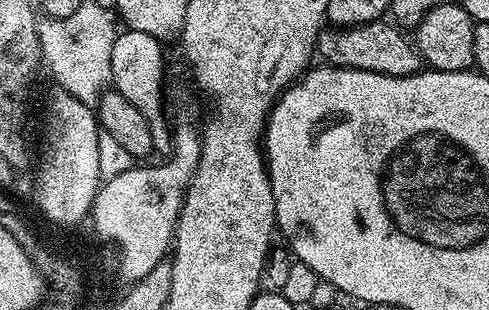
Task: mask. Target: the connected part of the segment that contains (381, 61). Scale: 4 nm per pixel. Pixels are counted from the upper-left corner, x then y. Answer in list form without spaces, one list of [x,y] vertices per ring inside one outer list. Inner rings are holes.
[[[384,19],[367,21],[364,25],[324,27],[316,39],[316,53],[324,56],[321,58],[327,64],[337,65],[343,69],[374,71],[378,75],[405,77],[411,73],[421,72],[422,58],[415,44],[403,36],[407,37],[395,24]]]

